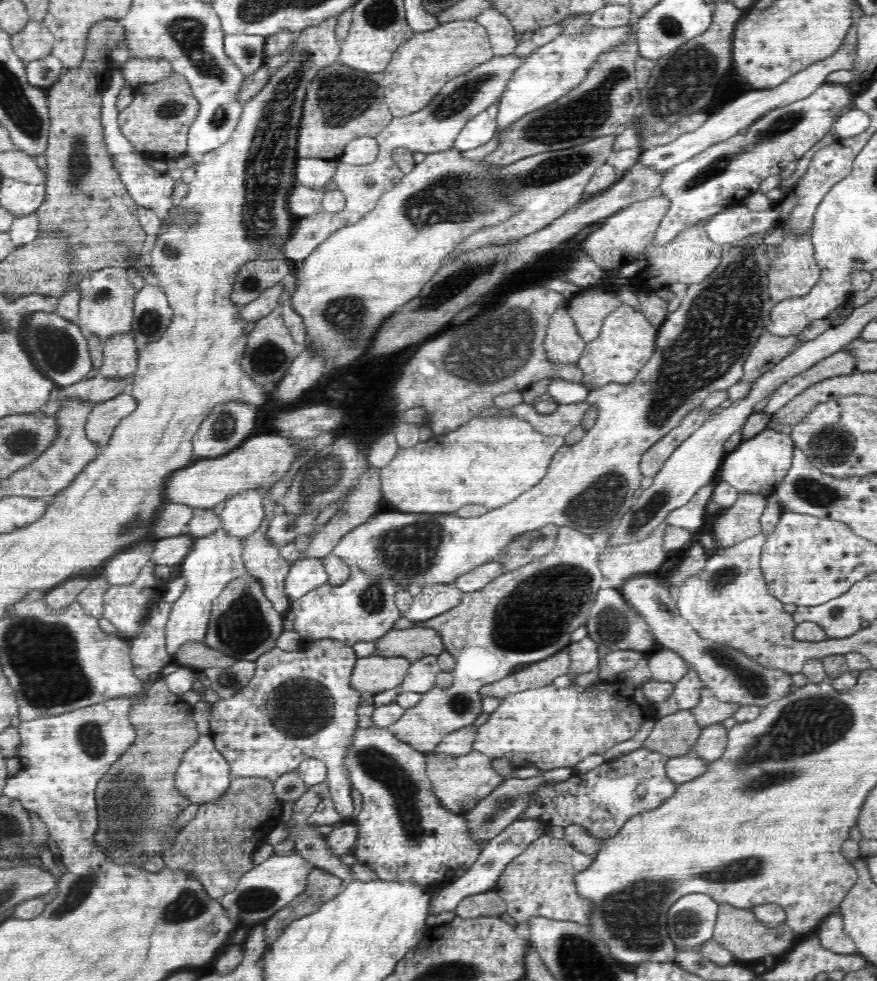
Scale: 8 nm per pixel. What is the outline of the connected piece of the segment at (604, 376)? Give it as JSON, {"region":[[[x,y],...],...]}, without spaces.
{"region":[[[620,304],[604,319],[600,334],[586,344],[577,362],[583,372],[583,385],[590,391],[605,384],[632,382],[655,350],[657,330],[658,328],[650,324],[642,312],[636,311],[630,305]]]}

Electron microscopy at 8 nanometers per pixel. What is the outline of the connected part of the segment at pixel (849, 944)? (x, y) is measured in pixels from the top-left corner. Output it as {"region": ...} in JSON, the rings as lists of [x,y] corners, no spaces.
{"region":[[[834,914],[824,919],[813,933],[828,951],[842,955],[856,954],[855,942],[843,930],[844,919],[840,914]]]}

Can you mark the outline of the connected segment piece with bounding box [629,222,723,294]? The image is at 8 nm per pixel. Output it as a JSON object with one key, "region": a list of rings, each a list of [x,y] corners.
{"region":[[[698,222],[691,227],[686,227],[672,241],[660,245],[660,243],[650,243],[644,252],[647,266],[629,282],[635,287],[637,293],[656,292],[663,294],[670,284],[681,282],[682,284],[700,284],[706,280],[720,266],[722,252],[712,252],[714,244],[708,238],[708,233],[704,229],[703,222]]]}

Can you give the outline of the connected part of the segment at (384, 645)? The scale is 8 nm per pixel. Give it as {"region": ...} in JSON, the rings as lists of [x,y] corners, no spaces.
{"region":[[[412,626],[406,630],[389,630],[375,641],[378,656],[403,656],[413,663],[421,658],[438,656],[445,650],[439,632],[426,626]]]}

